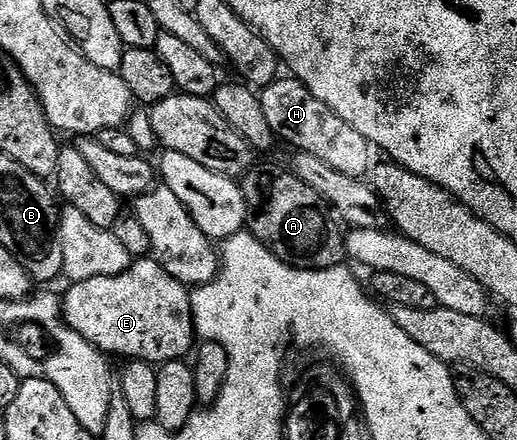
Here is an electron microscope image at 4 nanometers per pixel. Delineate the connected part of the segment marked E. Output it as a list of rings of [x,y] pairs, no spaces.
[[[136,258],[133,259],[132,265],[122,274],[117,276],[98,276],[96,278],[86,278],[85,280],[77,280],[71,285],[72,289],[62,296],[62,315],[66,323],[78,332],[86,340],[92,344],[100,352],[107,354],[112,358],[120,358],[116,356],[124,356],[128,360],[145,360],[147,364],[162,365],[171,360],[184,360],[185,357],[193,351],[194,343],[194,327],[192,321],[192,308],[190,292],[185,285],[180,284],[170,274],[166,274],[166,270],[155,258]]]

